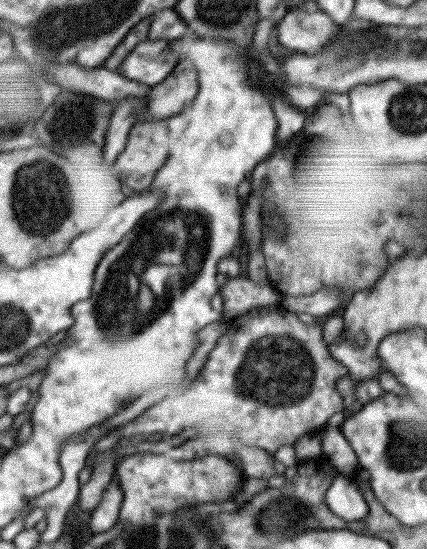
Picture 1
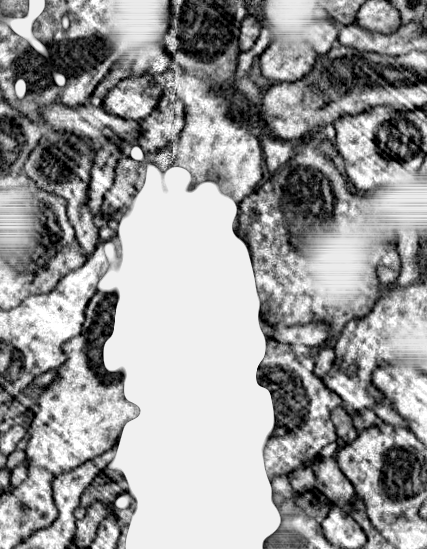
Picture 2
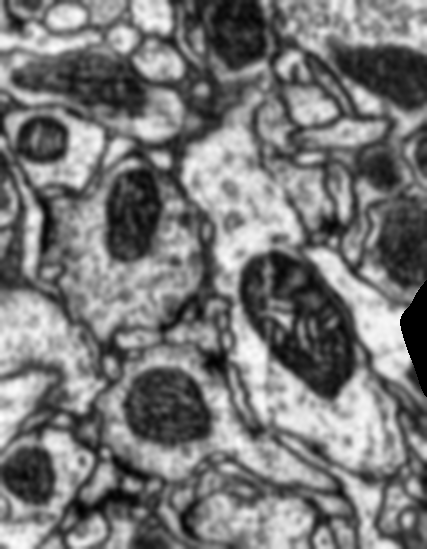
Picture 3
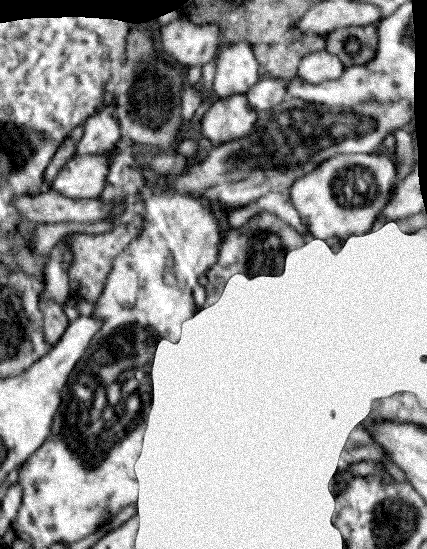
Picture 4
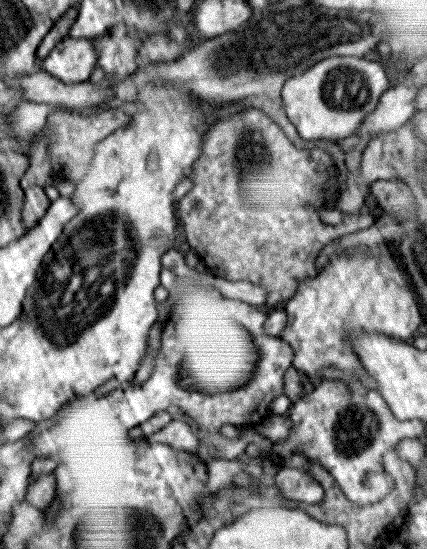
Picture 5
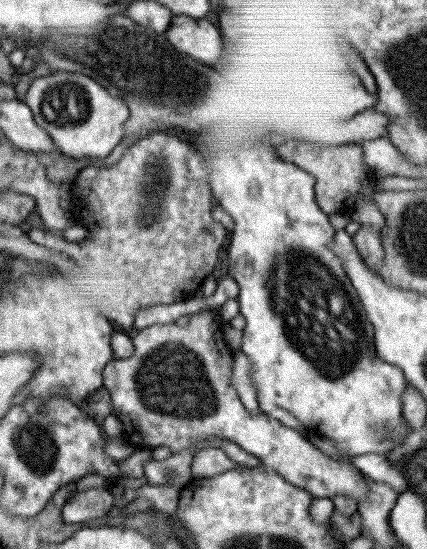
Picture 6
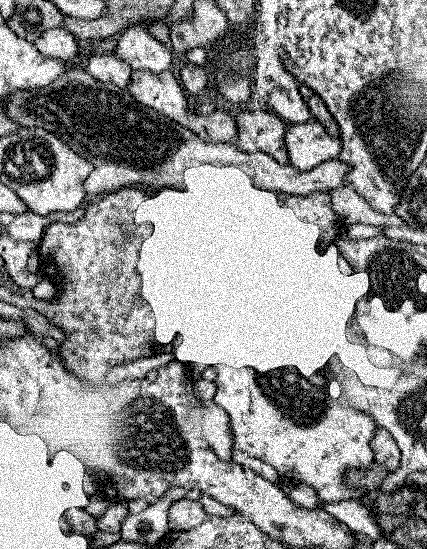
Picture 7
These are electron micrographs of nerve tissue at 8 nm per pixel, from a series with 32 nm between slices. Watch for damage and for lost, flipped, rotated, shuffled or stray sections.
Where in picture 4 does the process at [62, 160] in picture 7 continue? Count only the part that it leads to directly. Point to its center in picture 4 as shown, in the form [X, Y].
[340, 200]

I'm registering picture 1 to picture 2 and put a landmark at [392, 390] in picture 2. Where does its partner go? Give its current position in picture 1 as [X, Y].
[399, 362]

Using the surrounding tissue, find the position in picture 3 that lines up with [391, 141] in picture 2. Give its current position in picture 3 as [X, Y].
[49, 142]

